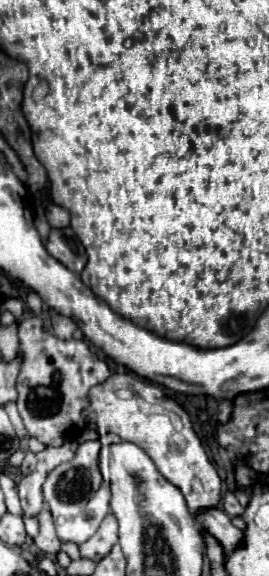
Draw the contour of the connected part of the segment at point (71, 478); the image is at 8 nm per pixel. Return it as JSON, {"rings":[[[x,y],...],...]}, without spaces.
{"rings":[[[88,440],[80,444],[76,456],[70,462],[56,466],[42,486],[42,496],[52,512],[56,534],[62,542],[74,542],[74,544],[86,542],[90,536],[94,536],[102,518],[108,514],[108,498],[106,504],[90,504],[90,500],[96,496],[96,492],[104,482],[98,470],[98,452],[100,452],[98,440],[96,442]]]}

